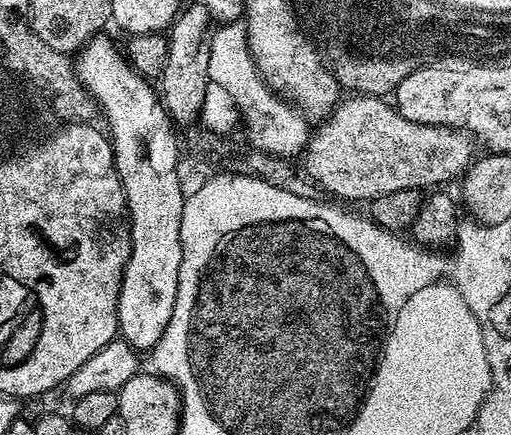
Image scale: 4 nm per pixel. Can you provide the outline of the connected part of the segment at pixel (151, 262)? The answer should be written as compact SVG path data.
M105 33L90 39L76 59L78 82L92 96L100 114L105 114L104 126L111 136L113 160L129 206L131 253L119 289L119 335L136 352L149 353L171 321L179 285L181 222L186 199L176 173L178 132L154 84L131 66L122 48L116 47Z

